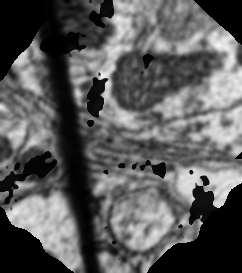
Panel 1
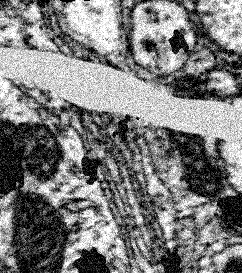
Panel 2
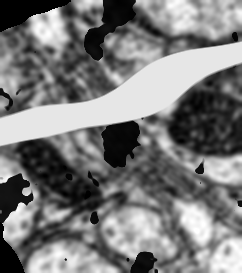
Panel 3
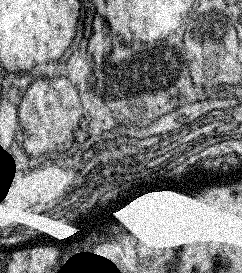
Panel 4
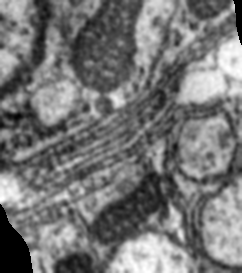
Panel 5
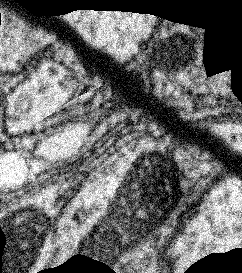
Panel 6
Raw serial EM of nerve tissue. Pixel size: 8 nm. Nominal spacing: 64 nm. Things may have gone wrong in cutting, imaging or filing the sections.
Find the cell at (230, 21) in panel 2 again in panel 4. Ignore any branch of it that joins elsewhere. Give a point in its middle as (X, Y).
(37, 19)

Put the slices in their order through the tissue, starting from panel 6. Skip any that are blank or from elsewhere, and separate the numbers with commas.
6, 3, 5, 4, 1, 2

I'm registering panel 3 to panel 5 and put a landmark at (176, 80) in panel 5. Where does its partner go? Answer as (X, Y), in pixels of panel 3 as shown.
(195, 198)

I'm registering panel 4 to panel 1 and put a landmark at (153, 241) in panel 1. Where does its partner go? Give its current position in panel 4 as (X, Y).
(23, 112)

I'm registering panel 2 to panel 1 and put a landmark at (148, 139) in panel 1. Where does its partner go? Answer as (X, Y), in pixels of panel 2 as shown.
(71, 111)

